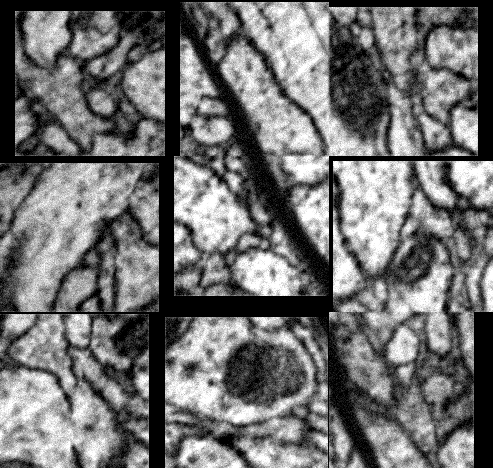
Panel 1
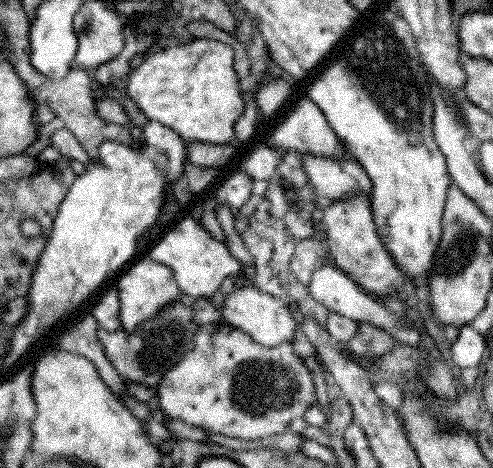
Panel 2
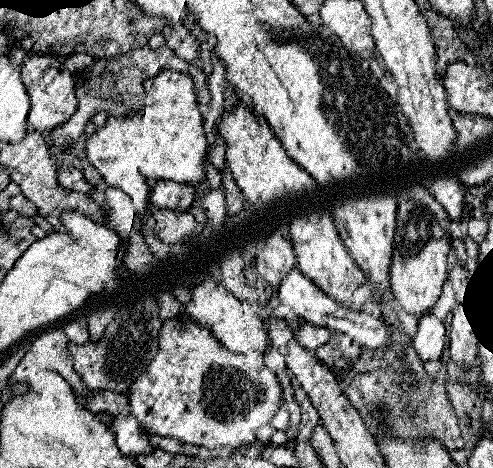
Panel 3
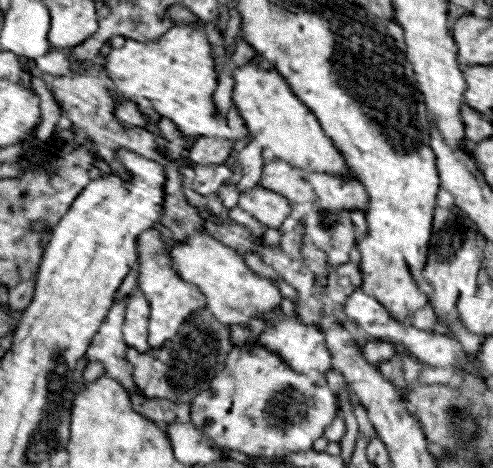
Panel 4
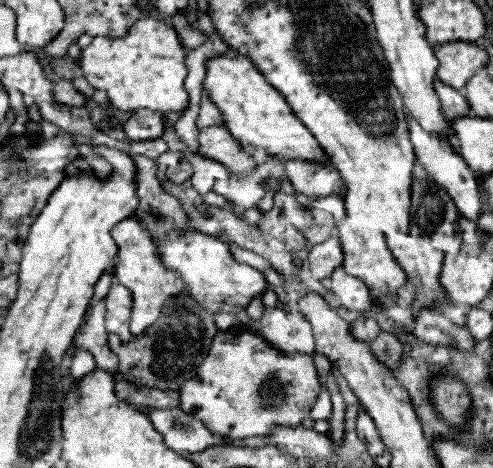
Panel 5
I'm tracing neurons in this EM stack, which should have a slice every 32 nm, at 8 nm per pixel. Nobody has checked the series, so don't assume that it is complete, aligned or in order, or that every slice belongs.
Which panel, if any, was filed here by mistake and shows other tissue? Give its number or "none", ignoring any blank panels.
none

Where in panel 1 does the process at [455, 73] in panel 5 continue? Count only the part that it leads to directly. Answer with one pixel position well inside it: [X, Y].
[440, 92]

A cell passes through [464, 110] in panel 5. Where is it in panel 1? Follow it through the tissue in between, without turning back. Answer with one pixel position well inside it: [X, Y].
[436, 136]

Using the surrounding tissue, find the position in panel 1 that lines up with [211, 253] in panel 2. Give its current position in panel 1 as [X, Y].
[231, 214]

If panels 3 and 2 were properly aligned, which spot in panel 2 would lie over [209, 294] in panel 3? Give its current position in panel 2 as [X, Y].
[248, 301]

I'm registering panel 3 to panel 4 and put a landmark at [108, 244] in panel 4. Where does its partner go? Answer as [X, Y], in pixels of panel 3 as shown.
[53, 298]

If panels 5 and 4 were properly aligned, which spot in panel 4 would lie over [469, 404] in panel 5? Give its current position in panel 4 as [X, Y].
[481, 433]

